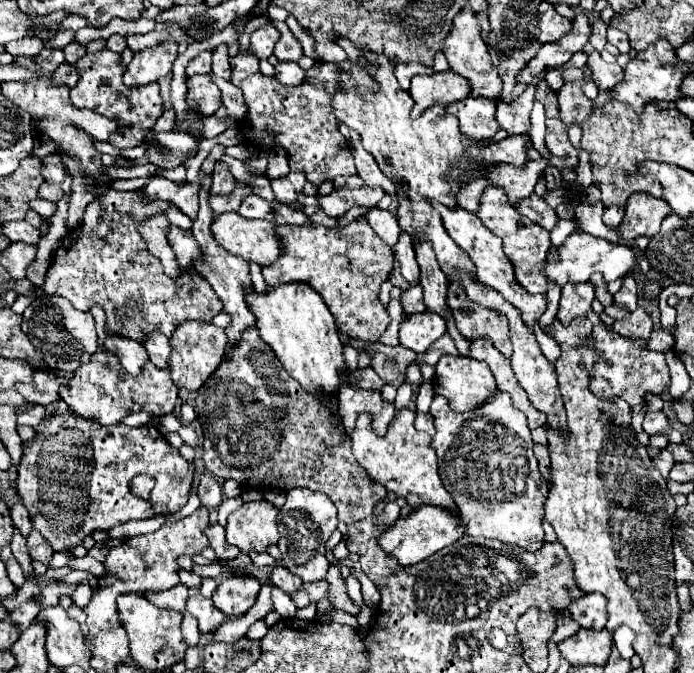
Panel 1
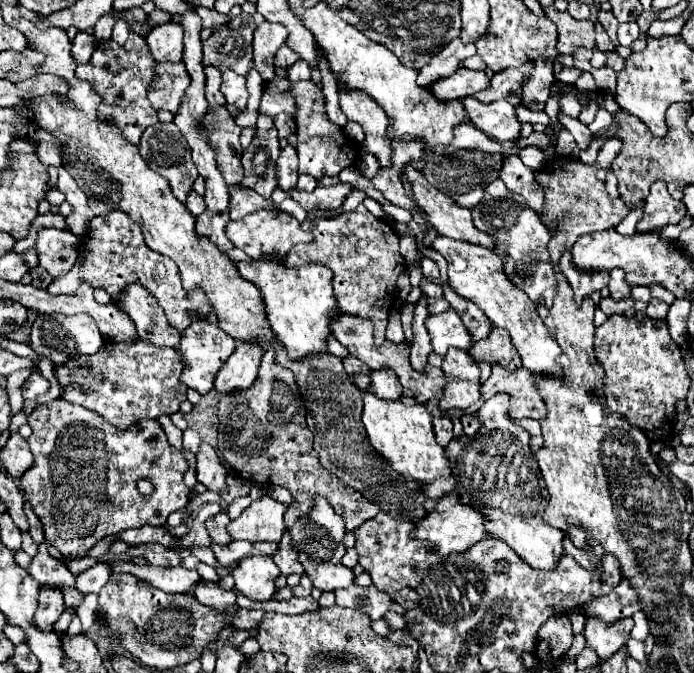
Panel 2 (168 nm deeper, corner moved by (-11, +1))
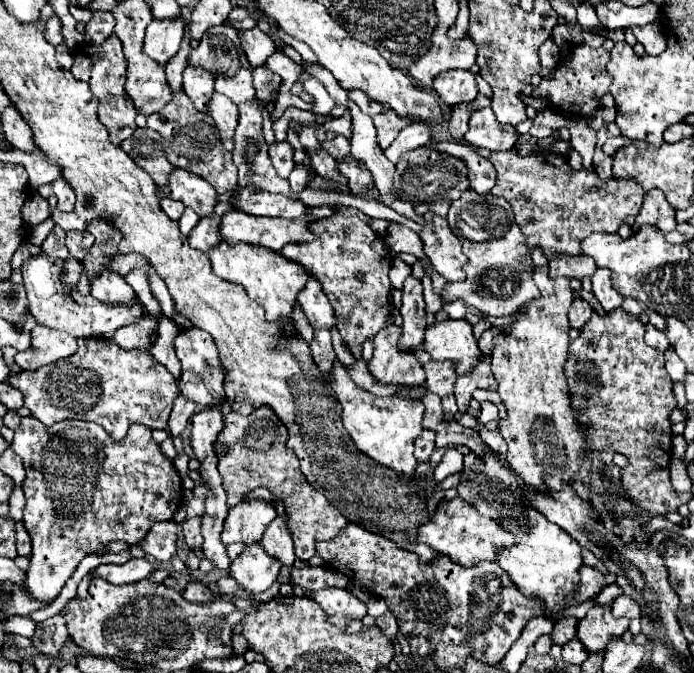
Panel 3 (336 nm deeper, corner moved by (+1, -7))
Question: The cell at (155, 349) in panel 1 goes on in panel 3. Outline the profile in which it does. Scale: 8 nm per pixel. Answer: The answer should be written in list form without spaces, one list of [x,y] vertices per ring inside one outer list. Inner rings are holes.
[[[102,270],[90,282],[90,294],[102,302],[136,302],[134,290],[126,284],[120,274],[112,274],[112,270]]]

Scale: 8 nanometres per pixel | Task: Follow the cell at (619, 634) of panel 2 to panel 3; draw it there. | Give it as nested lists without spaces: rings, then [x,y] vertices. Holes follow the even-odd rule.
[[[594,606],[580,622],[578,622],[578,638],[586,646],[588,652],[600,652],[608,638],[622,636],[630,626],[628,618],[614,618],[612,606]]]

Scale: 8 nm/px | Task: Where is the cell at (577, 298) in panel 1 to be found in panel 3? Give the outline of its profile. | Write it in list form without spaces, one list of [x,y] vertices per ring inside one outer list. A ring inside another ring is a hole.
[[[558,254],[550,260],[550,274],[552,278],[556,276],[566,276],[566,278],[584,278],[592,276],[596,272],[596,262],[588,256],[568,256],[568,254]]]

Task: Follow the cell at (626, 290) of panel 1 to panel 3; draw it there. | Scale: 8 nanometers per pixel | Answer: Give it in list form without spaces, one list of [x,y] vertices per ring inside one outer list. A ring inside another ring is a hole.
[[[574,298],[570,310],[568,310],[568,322],[570,322],[570,328],[576,328],[580,330],[584,326],[584,322],[588,322],[588,318],[592,316],[592,306],[582,300],[582,298]]]

